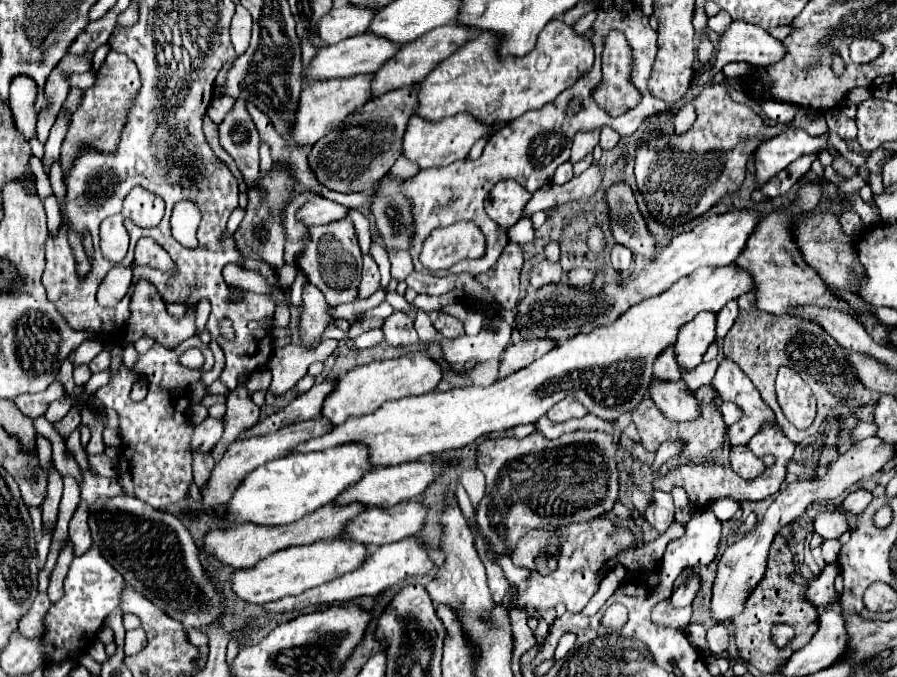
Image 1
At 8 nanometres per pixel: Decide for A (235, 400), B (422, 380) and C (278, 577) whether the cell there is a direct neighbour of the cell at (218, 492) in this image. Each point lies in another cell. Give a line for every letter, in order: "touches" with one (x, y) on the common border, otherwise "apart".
A: touches (227, 448)
B: touches (327, 419)
C: apart

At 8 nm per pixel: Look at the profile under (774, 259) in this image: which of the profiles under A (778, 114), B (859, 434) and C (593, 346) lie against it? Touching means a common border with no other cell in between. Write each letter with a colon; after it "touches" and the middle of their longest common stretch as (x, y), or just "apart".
A: apart
B: apart
C: touches (745, 271)

